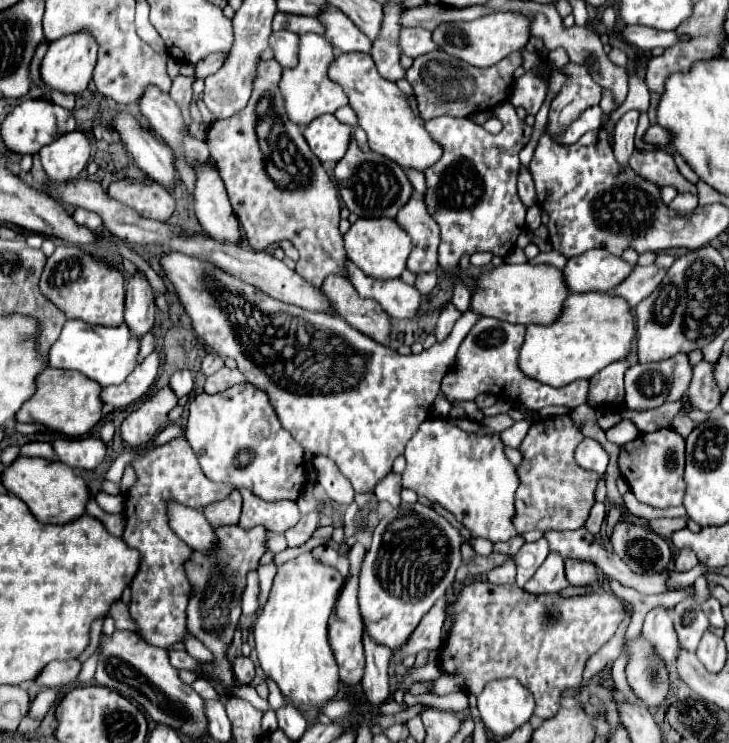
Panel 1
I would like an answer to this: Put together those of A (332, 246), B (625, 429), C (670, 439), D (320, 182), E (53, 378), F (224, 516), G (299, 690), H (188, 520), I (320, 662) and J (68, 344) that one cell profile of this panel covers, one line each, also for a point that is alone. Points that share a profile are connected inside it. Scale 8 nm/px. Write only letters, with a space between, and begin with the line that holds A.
A D
B
C
E
F
G I
H
J

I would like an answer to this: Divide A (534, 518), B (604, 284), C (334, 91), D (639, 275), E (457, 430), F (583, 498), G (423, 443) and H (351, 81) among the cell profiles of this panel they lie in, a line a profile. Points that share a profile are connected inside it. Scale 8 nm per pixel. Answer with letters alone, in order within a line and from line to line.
A F
B
C
D
E G
H

